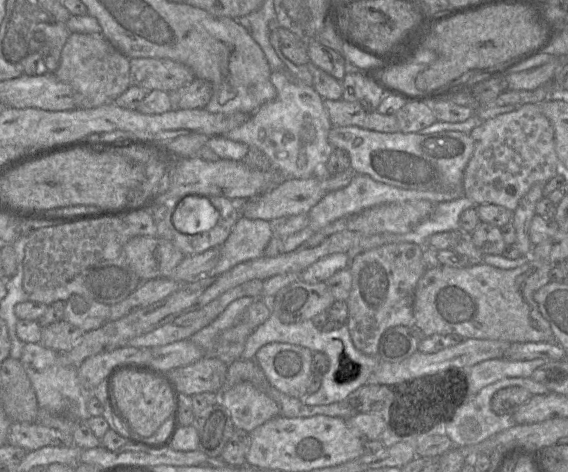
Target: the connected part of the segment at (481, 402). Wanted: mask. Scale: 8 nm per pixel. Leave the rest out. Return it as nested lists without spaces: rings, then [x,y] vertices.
[[[504,357],[480,362],[468,368],[457,369],[458,378],[464,379],[464,401],[459,406],[452,420],[435,426],[427,434],[446,435],[453,442],[454,447],[472,448],[492,435],[500,432],[509,422],[509,417],[497,415],[491,408],[494,394],[509,386],[520,386],[532,395],[547,394],[551,391],[546,386],[534,381],[531,375],[535,369],[550,360],[536,358],[528,361],[512,361]]]

